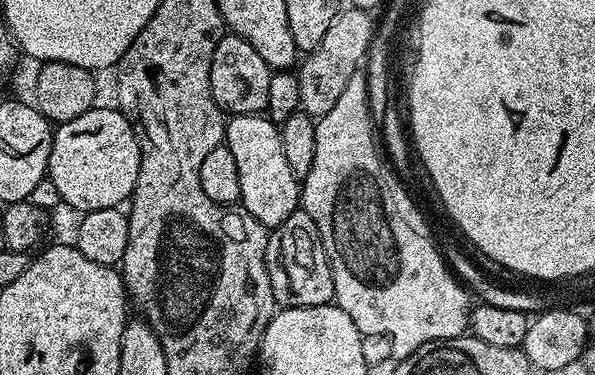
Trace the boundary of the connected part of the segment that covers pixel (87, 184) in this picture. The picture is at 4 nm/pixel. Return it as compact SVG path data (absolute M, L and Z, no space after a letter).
M94 107L72 121L60 124L54 130L47 176L57 186L60 202L64 206L72 205L73 208L79 209L80 214L92 213L98 209L114 209L122 206L134 193L142 158L137 130L129 118L115 107L111 109Z

